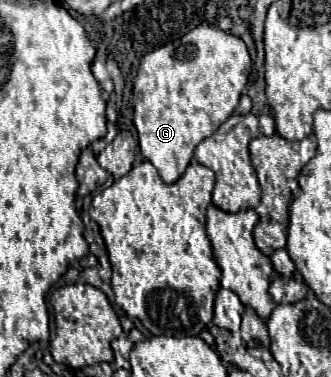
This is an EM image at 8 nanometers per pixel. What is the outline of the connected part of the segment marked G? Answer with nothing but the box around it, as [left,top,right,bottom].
[132,24,252,184]

